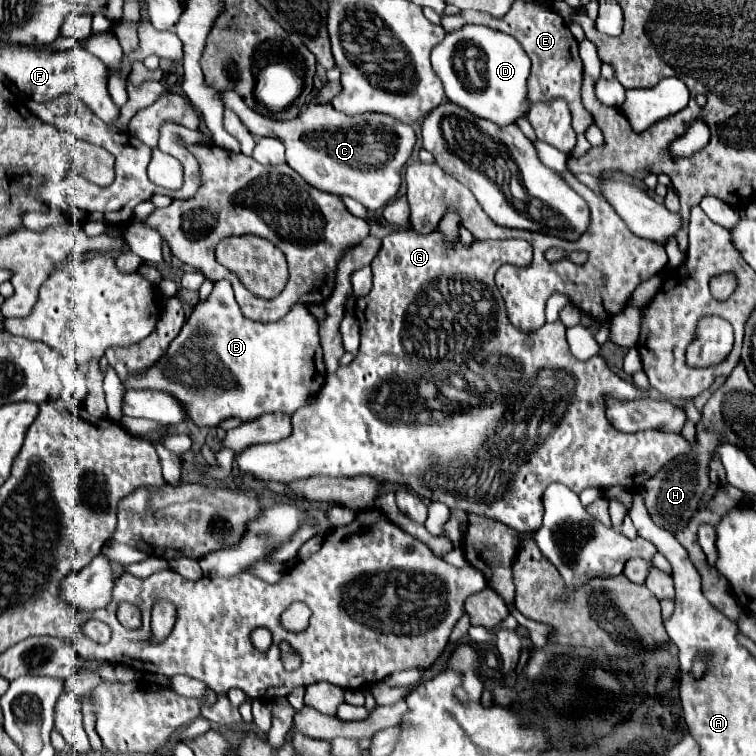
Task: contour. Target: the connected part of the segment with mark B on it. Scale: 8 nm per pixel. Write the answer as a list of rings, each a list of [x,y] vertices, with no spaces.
[[[217,281],[213,293],[203,305],[197,305],[191,317],[185,321],[179,337],[173,339],[165,355],[145,371],[131,375],[123,381],[125,389],[153,389],[169,391],[175,399],[185,403],[189,421],[197,427],[215,427],[217,423],[237,417],[241,421],[253,421],[265,413],[287,413],[293,415],[311,397],[315,397],[325,385],[325,363],[319,345],[319,327],[305,305],[293,305],[289,313],[275,323],[255,323],[245,319],[233,297],[229,281]]]

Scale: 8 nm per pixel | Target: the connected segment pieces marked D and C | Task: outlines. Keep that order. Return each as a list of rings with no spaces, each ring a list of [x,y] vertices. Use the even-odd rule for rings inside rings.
[[[467,25],[449,33],[437,47],[433,47],[431,63],[445,85],[447,99],[469,113],[489,119],[499,127],[517,123],[517,119],[529,113],[531,103],[527,99],[527,77],[531,61],[519,47],[517,39],[483,25]],[[475,73],[483,77],[483,89],[467,85]]]
[[[235,91],[223,93],[223,101],[225,107],[239,115],[253,135],[281,139],[287,149],[287,165],[309,185],[333,195],[353,197],[369,211],[383,209],[397,195],[401,185],[401,167],[407,163],[417,141],[411,125],[381,113],[345,115],[335,111],[331,105],[311,103],[299,113],[299,117],[275,121],[249,109]]]

